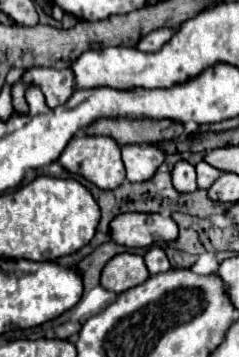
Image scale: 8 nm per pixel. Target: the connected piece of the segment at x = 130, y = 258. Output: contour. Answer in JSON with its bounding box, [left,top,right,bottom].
[100,252,150,294]

